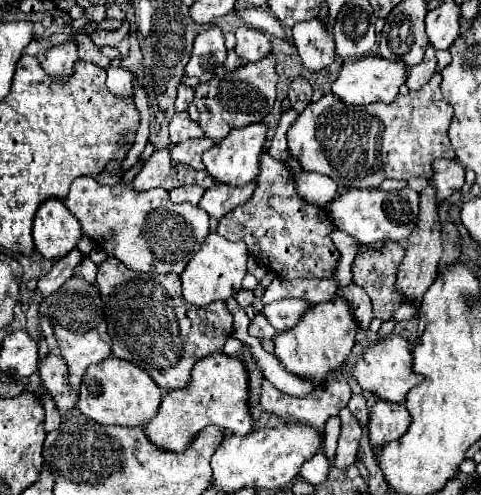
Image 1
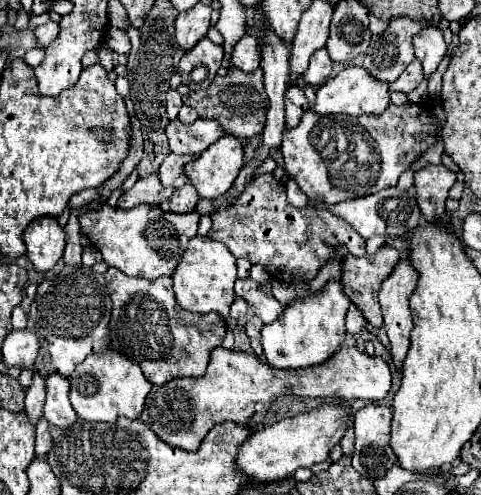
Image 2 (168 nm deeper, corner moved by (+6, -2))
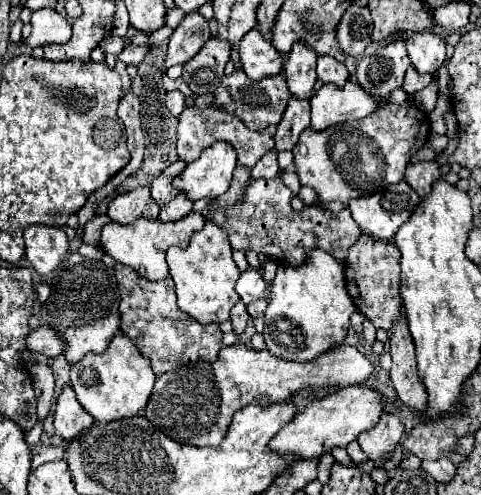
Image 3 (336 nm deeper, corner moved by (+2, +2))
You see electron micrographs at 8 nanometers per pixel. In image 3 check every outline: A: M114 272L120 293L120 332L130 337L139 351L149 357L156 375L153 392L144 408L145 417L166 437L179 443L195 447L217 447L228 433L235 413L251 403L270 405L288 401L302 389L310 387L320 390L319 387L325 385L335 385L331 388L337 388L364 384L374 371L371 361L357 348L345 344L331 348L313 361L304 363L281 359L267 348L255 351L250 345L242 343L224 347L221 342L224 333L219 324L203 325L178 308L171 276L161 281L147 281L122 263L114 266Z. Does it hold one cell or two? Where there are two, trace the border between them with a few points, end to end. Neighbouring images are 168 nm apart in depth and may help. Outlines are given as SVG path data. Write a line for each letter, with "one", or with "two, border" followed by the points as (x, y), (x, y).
A: two, border (223, 347), (211, 361), (199, 359), (167, 370), (156, 376)

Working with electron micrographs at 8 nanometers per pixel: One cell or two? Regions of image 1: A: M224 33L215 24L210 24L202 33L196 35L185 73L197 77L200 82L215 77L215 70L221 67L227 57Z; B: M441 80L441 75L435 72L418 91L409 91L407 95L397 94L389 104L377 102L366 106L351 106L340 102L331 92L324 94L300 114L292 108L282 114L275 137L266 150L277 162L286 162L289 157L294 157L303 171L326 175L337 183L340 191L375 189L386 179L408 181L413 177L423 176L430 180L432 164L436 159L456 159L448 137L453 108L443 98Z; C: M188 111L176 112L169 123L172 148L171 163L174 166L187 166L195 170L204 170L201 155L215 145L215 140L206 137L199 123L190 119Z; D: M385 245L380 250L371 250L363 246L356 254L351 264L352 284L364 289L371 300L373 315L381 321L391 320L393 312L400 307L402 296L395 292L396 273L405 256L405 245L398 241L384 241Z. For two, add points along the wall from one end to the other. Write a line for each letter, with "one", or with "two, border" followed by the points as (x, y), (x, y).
A: one
B: two, border (299, 114), (288, 126), (285, 133), (286, 149), (291, 156)
C: two, border (206, 137), (188, 138), (172, 145)
D: one

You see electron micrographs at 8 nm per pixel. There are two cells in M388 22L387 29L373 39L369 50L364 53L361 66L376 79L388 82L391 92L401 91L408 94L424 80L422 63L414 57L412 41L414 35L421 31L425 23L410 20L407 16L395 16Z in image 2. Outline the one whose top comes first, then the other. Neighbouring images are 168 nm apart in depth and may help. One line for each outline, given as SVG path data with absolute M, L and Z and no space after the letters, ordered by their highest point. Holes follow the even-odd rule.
M395 16L388 22L387 29L373 39L364 53L361 66L376 79L390 84L416 59L412 41L425 23L407 16Z
M414 59L413 62L405 68L405 71L401 73L401 76L389 84L390 91L401 91L408 94L410 91L413 91L413 89L416 89L423 80L422 63L420 63L418 59Z

